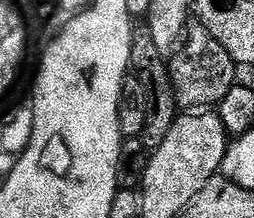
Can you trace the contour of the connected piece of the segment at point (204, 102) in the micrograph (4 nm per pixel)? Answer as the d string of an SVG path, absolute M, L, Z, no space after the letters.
M195 29L187 31L178 52L171 55L167 63L168 74L172 77L177 107L212 108L221 102L226 92L238 82L238 67L232 61L230 52L226 52L226 48L222 48L222 44L218 44L218 40L214 40L208 30Z

